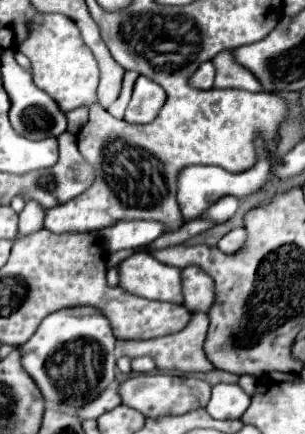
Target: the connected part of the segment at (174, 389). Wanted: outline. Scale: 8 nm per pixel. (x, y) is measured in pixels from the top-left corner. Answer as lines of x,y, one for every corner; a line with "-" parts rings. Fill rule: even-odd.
133,373
129,379
117,385
117,393
121,393
121,401
127,407
137,409
145,417
157,415
183,415
187,411
205,407
211,397
211,385
193,377
177,377
177,375
147,375

